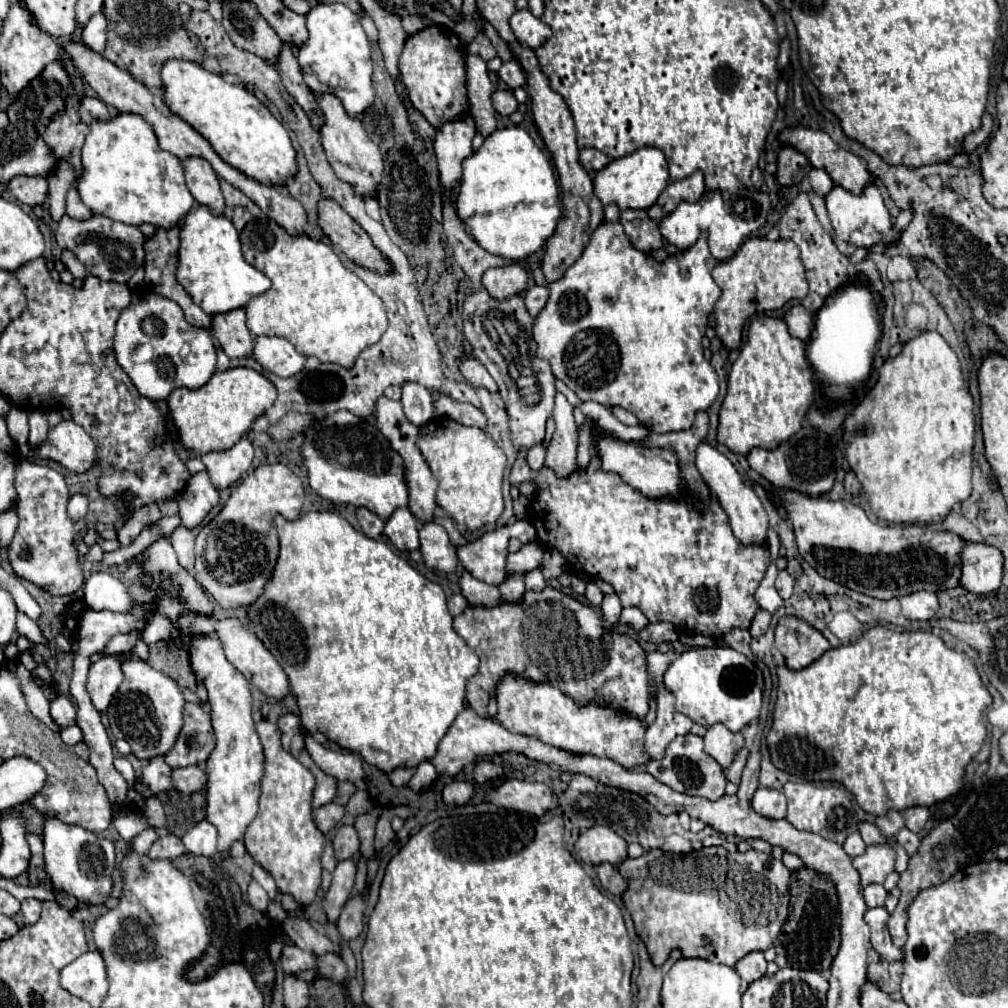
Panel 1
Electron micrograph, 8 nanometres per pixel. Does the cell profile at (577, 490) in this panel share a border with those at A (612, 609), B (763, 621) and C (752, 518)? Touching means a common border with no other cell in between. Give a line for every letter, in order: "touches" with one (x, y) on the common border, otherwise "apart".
A: touches (619, 600)
B: touches (752, 618)
C: touches (719, 501)

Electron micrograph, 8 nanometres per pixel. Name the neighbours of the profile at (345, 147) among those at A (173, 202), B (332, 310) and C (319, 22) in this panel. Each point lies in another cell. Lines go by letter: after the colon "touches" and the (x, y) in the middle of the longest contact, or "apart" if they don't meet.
A: apart
B: apart
C: touches (340, 101)

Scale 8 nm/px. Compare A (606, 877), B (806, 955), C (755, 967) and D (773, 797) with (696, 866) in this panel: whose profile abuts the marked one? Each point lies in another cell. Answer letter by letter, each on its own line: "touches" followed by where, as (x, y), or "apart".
A: touches (624, 881)
B: touches (788, 905)
C: touches (748, 953)
D: apart

